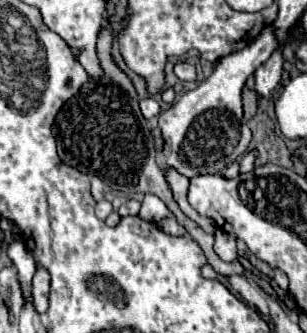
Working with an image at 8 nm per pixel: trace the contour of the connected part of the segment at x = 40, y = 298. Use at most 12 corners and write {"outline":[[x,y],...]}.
{"outline":[[35,272],[35,310],[45,314],[49,306],[49,272]]}

